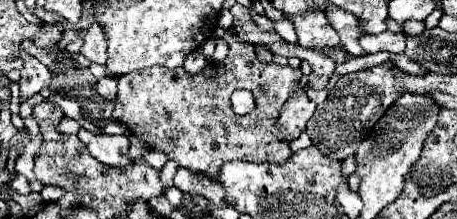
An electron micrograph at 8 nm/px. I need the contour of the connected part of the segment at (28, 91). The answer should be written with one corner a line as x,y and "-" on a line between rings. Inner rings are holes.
22,52
20,58
24,62
24,66
20,70
20,100
24,102
24,100
32,98
36,92
40,92
42,88
50,87
52,72
48,66
38,62
28,52

